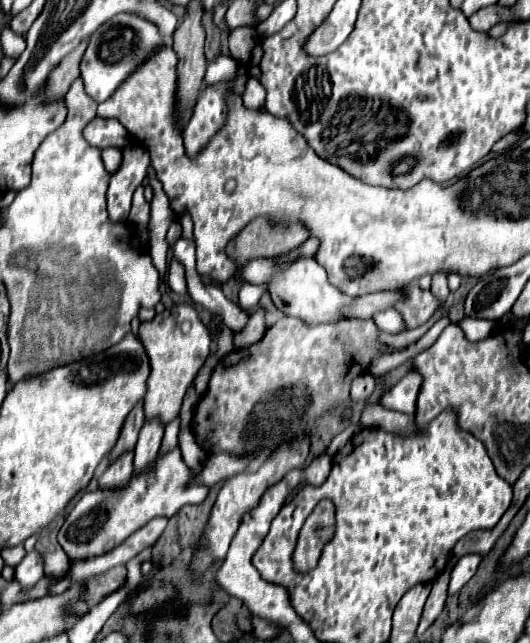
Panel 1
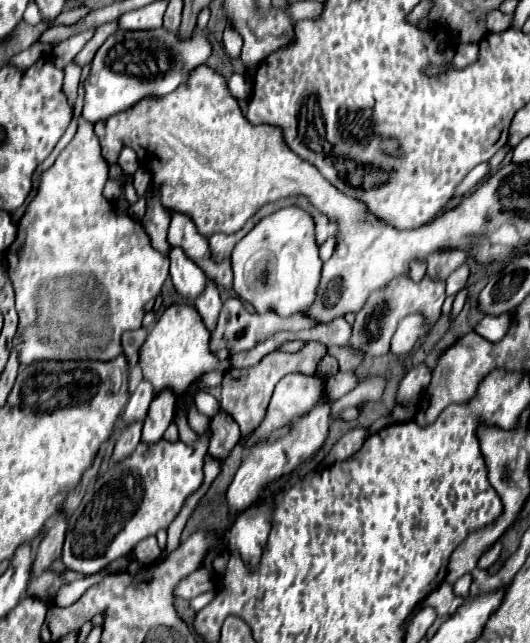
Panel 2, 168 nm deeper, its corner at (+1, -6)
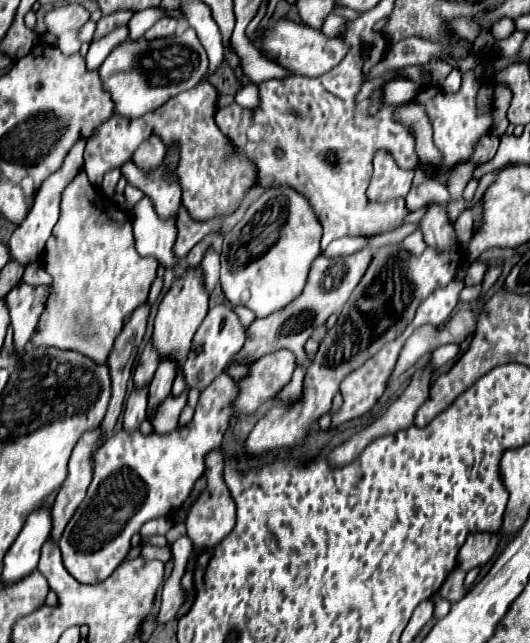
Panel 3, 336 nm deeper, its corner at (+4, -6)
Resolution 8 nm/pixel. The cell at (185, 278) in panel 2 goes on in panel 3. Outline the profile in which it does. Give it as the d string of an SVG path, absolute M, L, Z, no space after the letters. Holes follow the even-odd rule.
M143 196L131 208L133 228L135 228L135 248L143 256L157 258L165 268L171 268L177 276L185 272L185 268L177 266L177 258L173 258L173 238L177 236L175 218L163 220L153 208L153 202Z

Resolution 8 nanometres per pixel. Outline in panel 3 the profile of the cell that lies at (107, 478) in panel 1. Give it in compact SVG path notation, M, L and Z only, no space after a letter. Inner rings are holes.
M133 388L125 402L125 414L123 414L123 428L127 432L139 430L139 424L147 418L147 398L149 388Z

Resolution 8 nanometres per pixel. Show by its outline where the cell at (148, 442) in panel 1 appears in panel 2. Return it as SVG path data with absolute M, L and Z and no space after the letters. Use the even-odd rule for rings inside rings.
M164 390L152 400L148 418L144 420L142 428L142 444L154 446L162 440L166 428L174 418L174 406L176 406L176 396L172 394L172 390Z

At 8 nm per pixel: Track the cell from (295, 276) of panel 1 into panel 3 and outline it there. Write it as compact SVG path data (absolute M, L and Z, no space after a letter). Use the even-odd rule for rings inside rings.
M291 186L267 188L245 212L245 216L223 238L221 288L231 304L247 306L257 318L297 298L307 282L311 262L319 256L323 228L309 200Z

